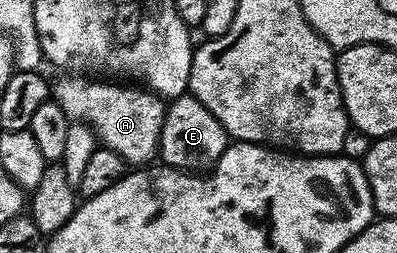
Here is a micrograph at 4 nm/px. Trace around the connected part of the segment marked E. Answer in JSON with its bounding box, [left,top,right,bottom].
[158,95,228,174]

